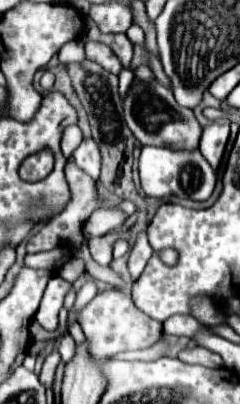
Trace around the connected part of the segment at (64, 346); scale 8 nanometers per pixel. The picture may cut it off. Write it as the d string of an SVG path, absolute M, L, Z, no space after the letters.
M68 333L60 337L60 341L58 341L58 351L60 351L60 357L62 357L64 363L72 361L72 357L74 357L74 353L76 353L76 345L74 345L74 339L72 339Z

